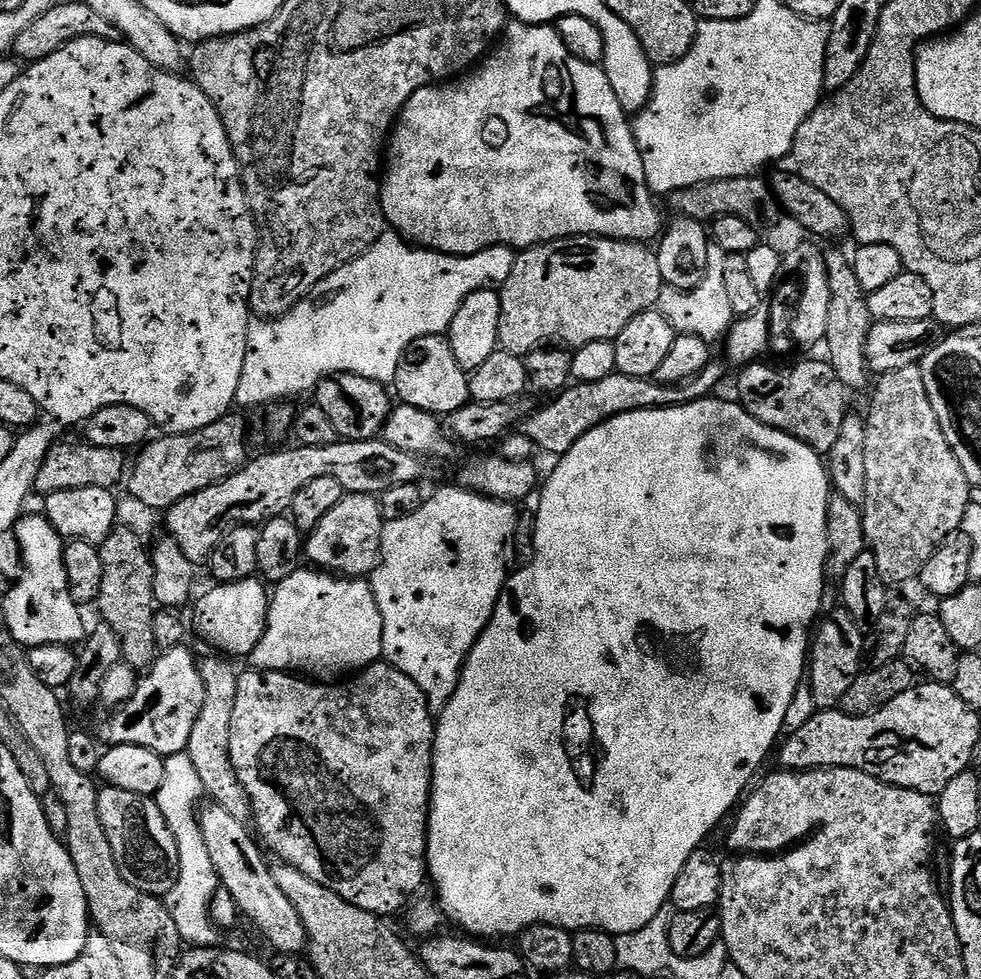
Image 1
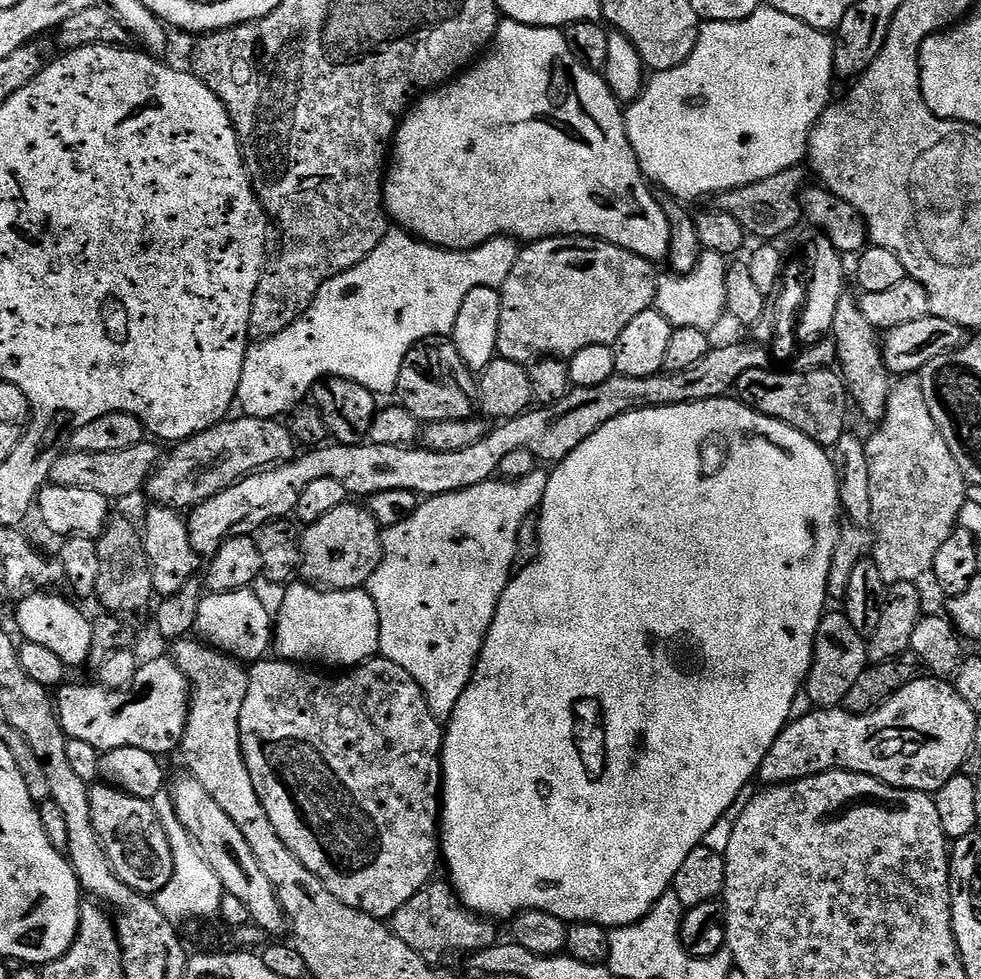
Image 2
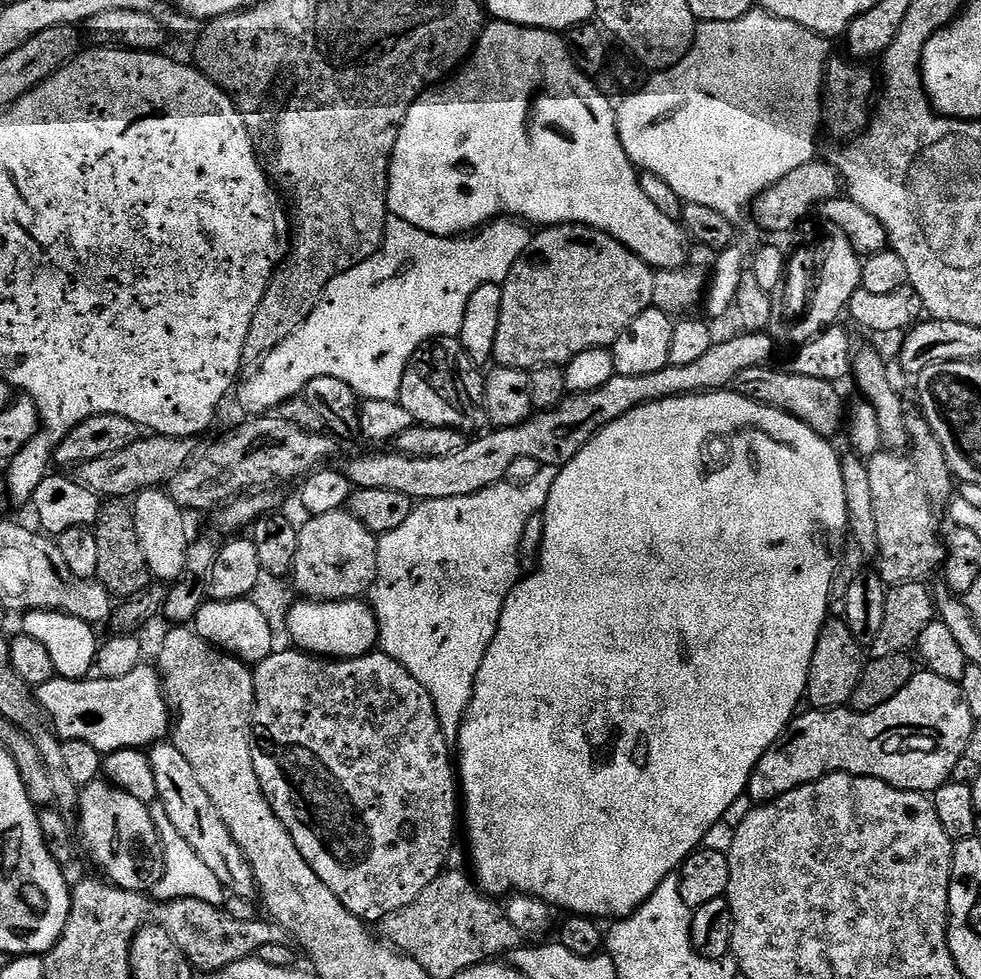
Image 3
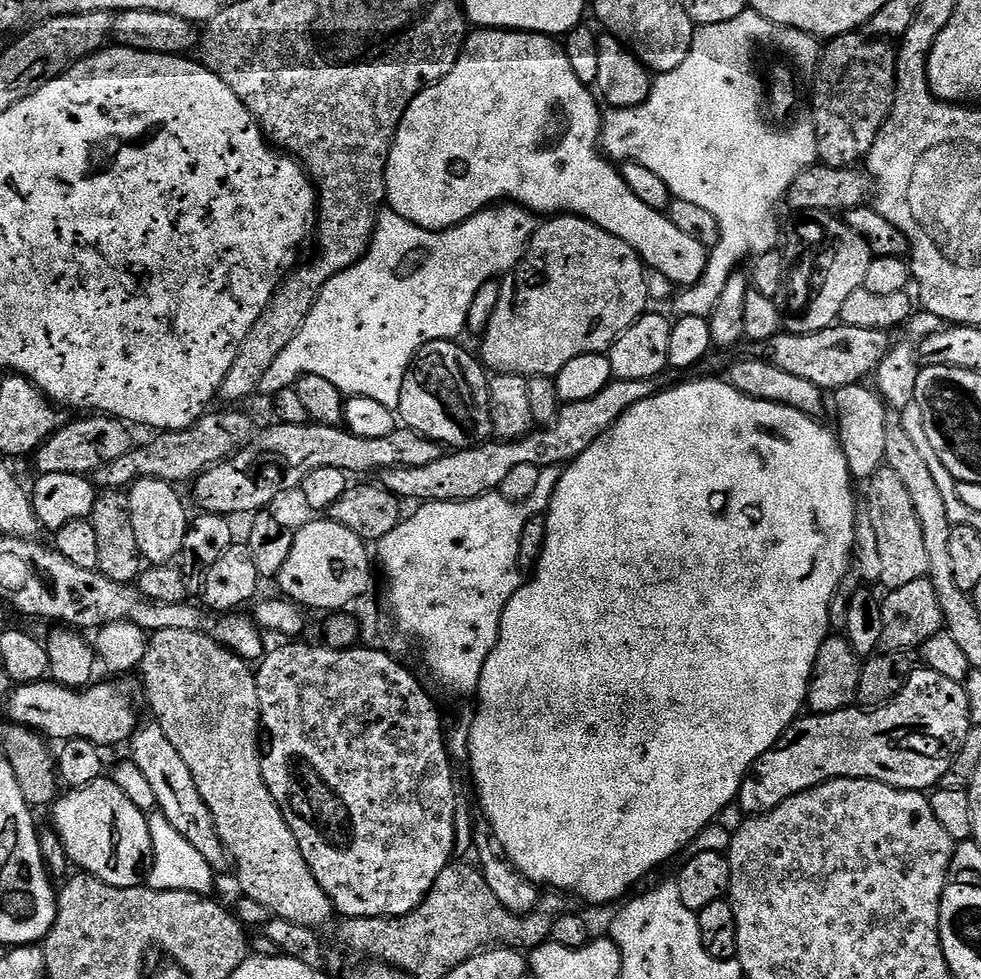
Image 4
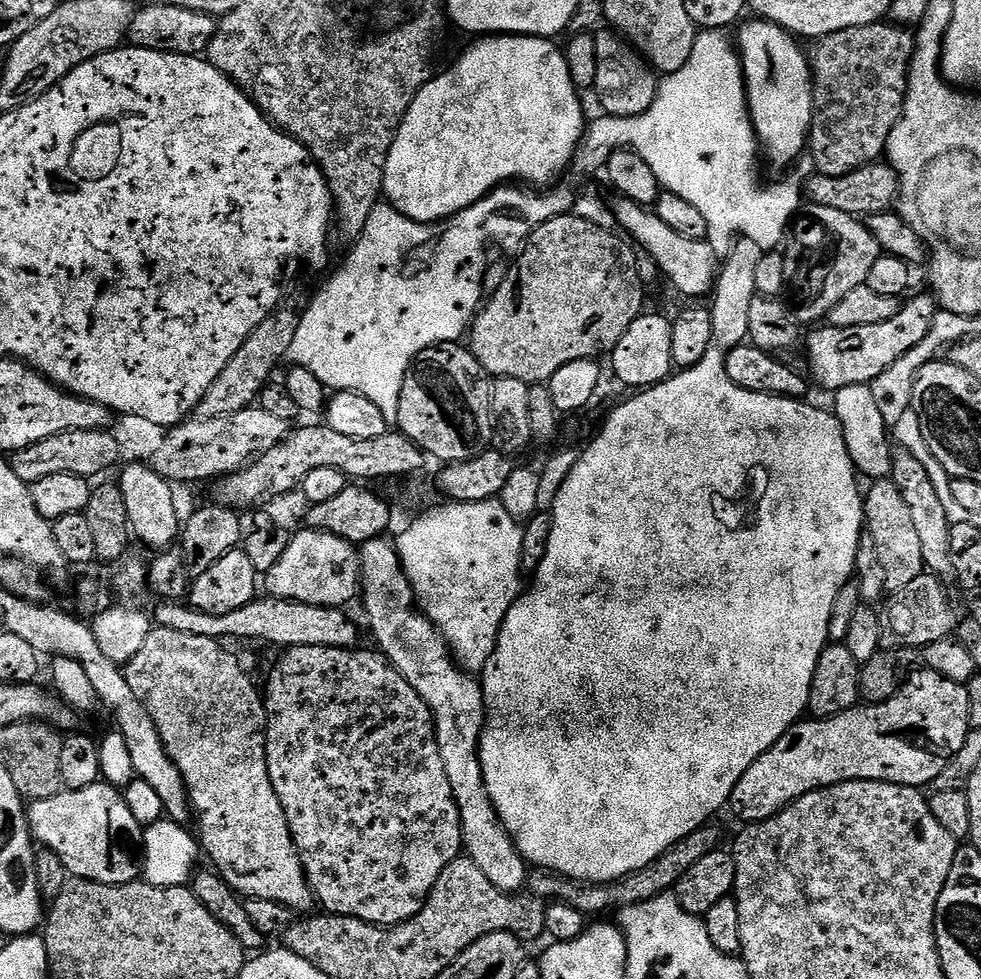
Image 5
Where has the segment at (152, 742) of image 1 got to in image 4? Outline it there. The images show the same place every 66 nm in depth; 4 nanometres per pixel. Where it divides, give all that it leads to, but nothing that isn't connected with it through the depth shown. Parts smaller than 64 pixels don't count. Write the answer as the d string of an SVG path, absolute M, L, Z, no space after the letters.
M45 678L33 684L15 685L12 691L8 693L6 703L8 703L7 719L11 723L30 728L33 732L39 732L52 742L85 740L101 746L120 744L123 740L124 743L131 741L133 732L137 731L138 728L136 708L132 705L131 694L126 689L119 688L116 684L99 684L99 682L96 682L89 687L77 690Z

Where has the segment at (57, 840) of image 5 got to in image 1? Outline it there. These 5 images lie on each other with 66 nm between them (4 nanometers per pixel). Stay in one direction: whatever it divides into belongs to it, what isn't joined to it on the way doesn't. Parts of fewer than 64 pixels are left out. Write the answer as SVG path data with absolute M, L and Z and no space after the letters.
M104 786L100 788L98 814L102 818L106 838L110 838L110 850L114 850L114 862L118 862L122 878L126 878L130 886L138 886L138 890L149 892L152 896L167 896L178 878L180 869L178 842L174 842L174 834L170 834L170 826L166 826L166 818L162 818L162 810L158 810L155 799L143 796L141 792L128 786Z

